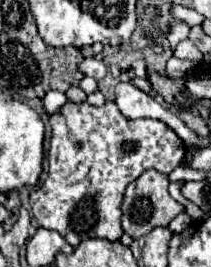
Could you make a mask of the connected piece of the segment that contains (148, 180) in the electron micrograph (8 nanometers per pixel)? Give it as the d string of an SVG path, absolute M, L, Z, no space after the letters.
M149 169L145 171L143 175L139 175L139 179L135 183L131 183L127 187L127 193L125 193L125 199L123 199L123 205L121 205L121 211L123 211L123 231L127 235L131 235L133 239L139 239L143 235L147 235L153 227L167 227L169 221L173 217L177 217L185 207L179 205L167 191L169 187L169 177L155 171L155 169Z

